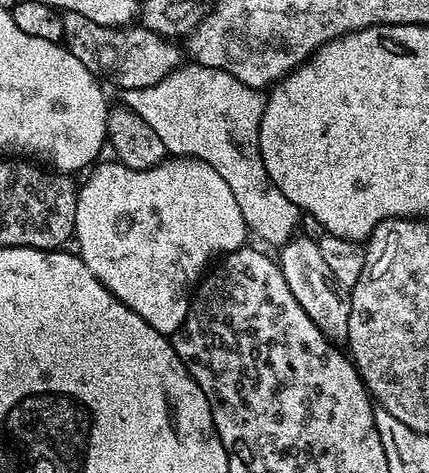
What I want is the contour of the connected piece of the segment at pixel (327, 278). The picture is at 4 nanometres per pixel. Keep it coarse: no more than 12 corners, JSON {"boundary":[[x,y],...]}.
{"boundary":[[297,234],[278,263],[298,306],[333,342],[351,299],[315,239]]}

